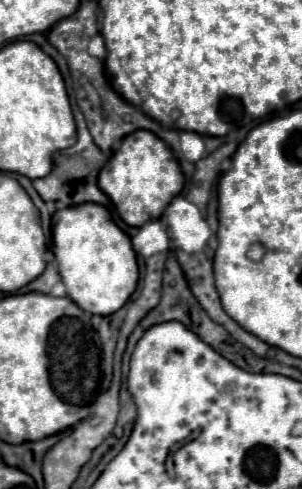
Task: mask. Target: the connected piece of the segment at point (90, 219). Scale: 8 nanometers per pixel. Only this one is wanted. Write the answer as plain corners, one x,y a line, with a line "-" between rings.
77,204
57,210
53,224
53,254
67,296
85,312
109,316
135,292
139,280
137,254
129,236
117,228
109,210
101,204

